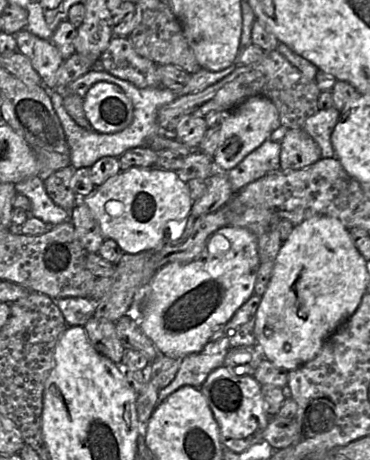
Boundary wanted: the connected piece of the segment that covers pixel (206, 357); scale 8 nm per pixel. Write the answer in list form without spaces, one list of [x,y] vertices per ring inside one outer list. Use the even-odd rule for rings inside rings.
[[[221,337],[214,342],[207,342],[200,352],[183,357],[174,379],[158,391],[156,405],[182,386],[199,388],[214,369],[224,366],[230,348],[228,339]]]

